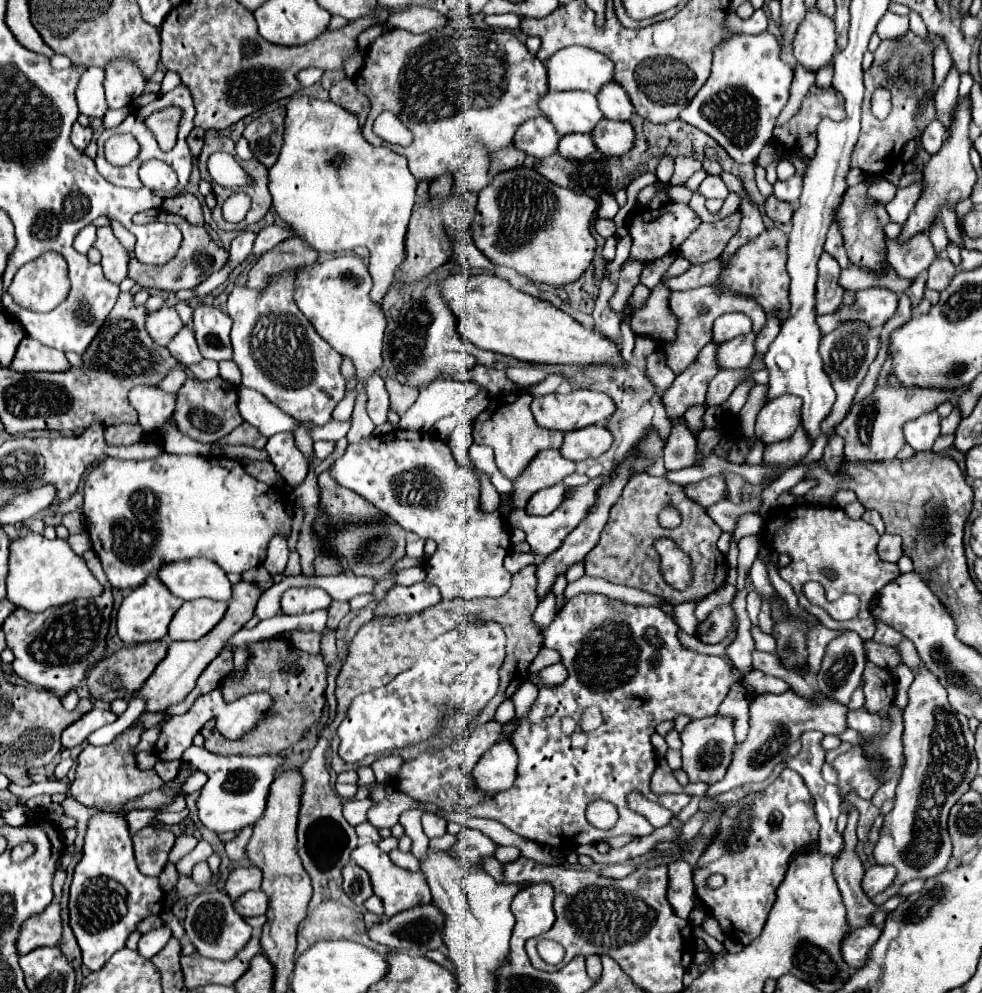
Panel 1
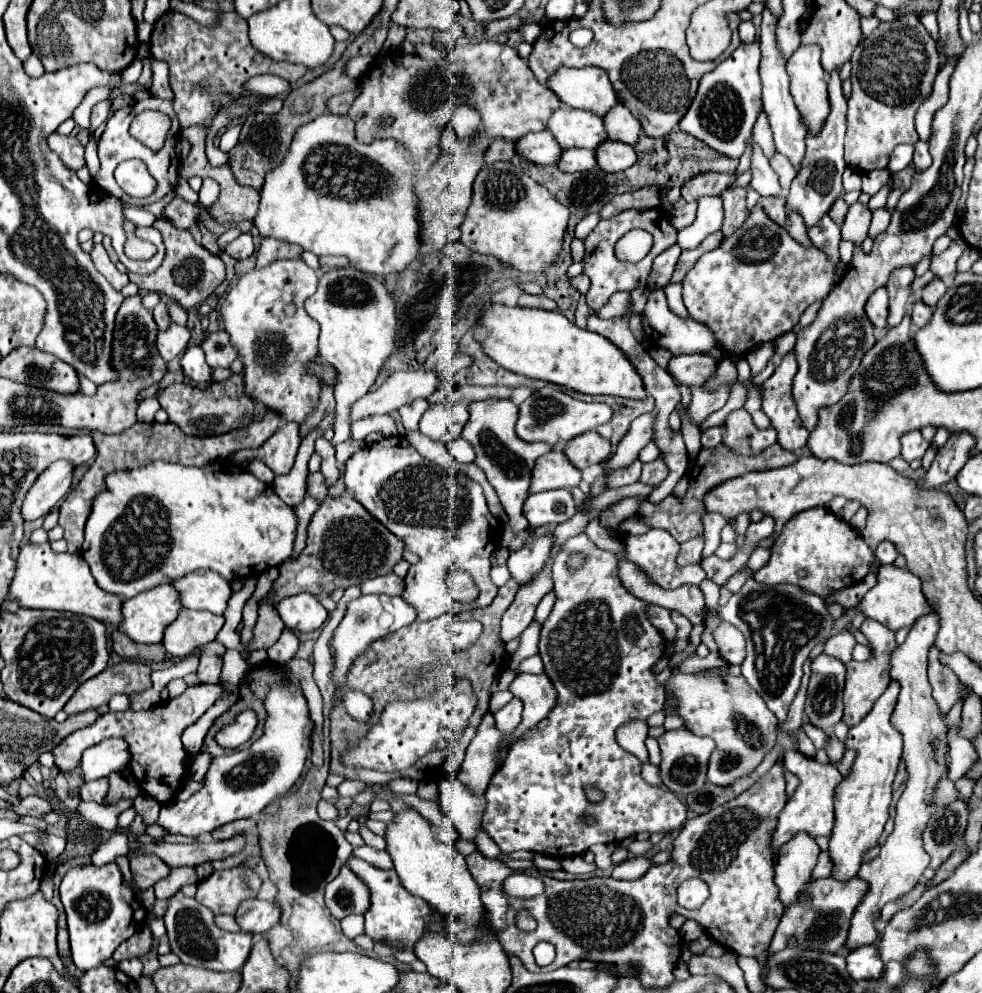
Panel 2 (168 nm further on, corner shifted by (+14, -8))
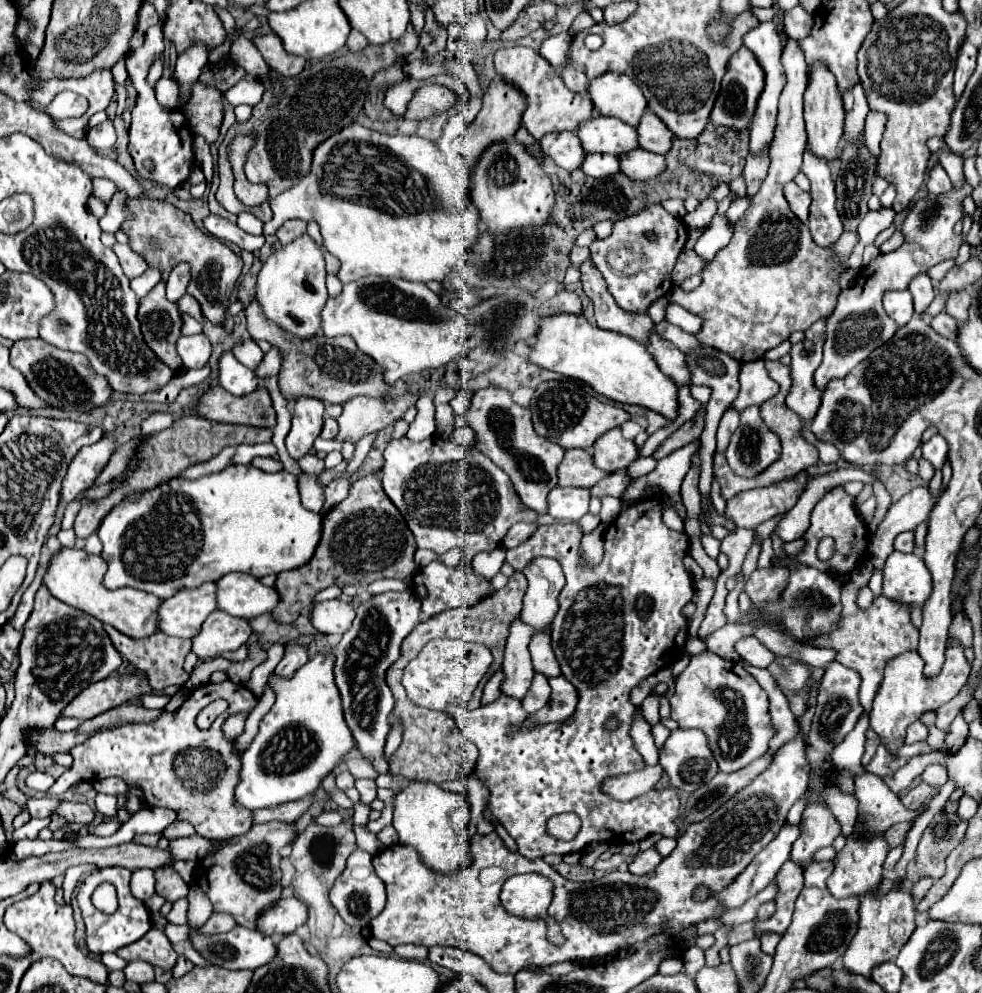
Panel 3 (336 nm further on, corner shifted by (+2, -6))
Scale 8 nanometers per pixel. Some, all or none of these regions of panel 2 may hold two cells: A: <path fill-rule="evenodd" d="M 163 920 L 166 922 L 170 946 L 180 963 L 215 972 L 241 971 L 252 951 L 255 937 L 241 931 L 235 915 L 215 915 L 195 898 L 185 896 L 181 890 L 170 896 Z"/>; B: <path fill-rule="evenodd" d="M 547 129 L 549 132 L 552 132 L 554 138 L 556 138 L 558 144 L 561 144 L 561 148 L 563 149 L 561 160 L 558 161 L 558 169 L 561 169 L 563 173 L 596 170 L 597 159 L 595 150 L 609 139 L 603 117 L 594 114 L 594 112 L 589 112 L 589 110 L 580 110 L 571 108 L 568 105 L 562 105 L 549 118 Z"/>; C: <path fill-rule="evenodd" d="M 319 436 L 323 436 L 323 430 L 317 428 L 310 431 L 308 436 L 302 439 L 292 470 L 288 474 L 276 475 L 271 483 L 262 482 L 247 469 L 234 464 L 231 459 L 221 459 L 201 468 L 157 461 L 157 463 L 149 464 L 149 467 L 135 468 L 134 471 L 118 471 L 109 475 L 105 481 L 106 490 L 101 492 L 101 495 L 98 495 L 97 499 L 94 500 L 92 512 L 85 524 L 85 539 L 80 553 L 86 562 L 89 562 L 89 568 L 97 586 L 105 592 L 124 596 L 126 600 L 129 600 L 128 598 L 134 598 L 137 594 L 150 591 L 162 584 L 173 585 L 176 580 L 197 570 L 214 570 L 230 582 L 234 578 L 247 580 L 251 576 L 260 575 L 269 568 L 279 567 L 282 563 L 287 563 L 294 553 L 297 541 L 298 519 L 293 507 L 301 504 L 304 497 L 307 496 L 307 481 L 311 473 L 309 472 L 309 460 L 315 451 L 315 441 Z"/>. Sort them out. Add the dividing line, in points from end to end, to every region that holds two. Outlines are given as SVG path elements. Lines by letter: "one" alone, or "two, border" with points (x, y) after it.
A: two, border (214, 914), (213, 921), (222, 929), (234, 932), (240, 931)
B: two, border (563, 149), (575, 146), (589, 148), (594, 151)
C: two, border (272, 483), (275, 493), (292, 507)

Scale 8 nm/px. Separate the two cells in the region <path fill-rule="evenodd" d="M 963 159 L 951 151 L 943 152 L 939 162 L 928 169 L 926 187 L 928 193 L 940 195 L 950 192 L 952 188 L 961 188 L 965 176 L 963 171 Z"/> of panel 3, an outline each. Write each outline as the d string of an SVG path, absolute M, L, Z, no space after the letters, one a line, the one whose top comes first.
M951 151L943 152L939 158L940 165L946 170L950 182L954 188L961 188L964 184L965 176L963 171L963 159L953 154Z
M938 162L934 164L932 168L928 169L926 177L926 187L928 187L928 193L933 193L933 195L940 195L941 193L950 192L952 190L952 182L946 170Z

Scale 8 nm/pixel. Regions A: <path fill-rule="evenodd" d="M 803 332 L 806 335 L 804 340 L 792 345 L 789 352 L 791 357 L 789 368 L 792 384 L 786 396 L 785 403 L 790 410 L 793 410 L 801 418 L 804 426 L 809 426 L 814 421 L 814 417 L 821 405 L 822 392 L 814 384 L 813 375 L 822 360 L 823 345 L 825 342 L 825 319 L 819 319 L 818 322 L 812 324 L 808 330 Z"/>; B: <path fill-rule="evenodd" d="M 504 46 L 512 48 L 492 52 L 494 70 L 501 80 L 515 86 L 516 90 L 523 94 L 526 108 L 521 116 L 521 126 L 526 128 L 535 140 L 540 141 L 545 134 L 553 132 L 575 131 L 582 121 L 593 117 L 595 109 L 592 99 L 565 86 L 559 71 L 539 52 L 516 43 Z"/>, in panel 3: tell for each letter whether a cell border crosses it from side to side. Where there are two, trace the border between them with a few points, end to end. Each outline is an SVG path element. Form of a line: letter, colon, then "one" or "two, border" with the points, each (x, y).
A: one
B: one

